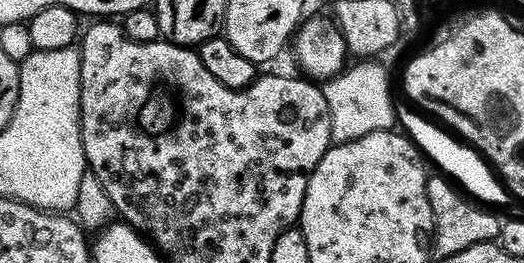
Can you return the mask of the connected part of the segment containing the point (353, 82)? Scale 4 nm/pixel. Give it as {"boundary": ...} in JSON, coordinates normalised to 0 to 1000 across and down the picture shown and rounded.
{"boundary":[[[685,228],[676,243],[679,251],[664,247],[637,297],[615,316],[620,395],[628,395],[632,536],[639,548],[687,525],[704,502],[748,490],[758,464],[758,403],[746,392],[746,312],[739,300],[737,259],[723,228]]]}

